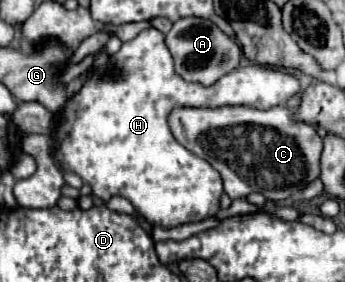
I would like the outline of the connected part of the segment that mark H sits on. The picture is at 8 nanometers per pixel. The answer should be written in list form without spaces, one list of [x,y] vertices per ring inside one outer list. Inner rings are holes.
[[[155,28],[143,30],[135,40],[125,42],[117,54],[113,54],[113,62],[119,70],[123,70],[123,78],[91,78],[83,84],[81,92],[67,102],[65,108],[55,116],[55,160],[59,168],[67,168],[81,176],[87,182],[97,198],[107,202],[111,196],[119,194],[127,198],[137,212],[151,224],[173,228],[187,222],[199,222],[213,216],[219,210],[219,198],[223,194],[223,182],[219,172],[205,160],[197,158],[185,146],[181,146],[169,126],[167,114],[177,106],[225,106],[225,104],[245,104],[253,108],[271,108],[285,104],[291,96],[299,92],[299,82],[287,70],[271,70],[267,66],[245,66],[237,68],[231,74],[217,80],[213,86],[205,88],[201,84],[185,82],[181,76],[173,72],[173,58],[163,42],[163,34]]]

